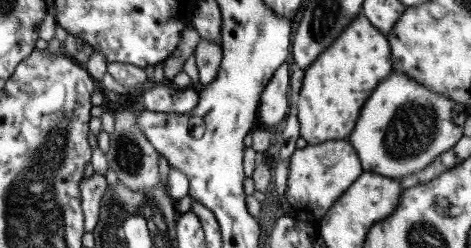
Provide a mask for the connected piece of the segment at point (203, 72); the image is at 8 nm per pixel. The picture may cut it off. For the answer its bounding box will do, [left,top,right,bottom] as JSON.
[192,38,222,90]

